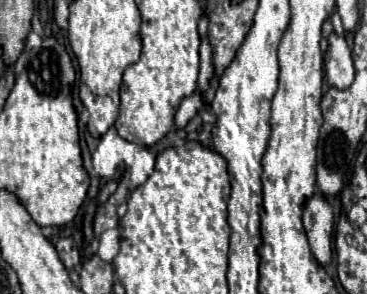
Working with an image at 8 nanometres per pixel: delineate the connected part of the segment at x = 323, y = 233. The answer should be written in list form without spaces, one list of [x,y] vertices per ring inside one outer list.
[[[314,195],[304,207],[304,229],[316,261],[326,267],[332,261],[332,229],[334,213],[322,195]]]

